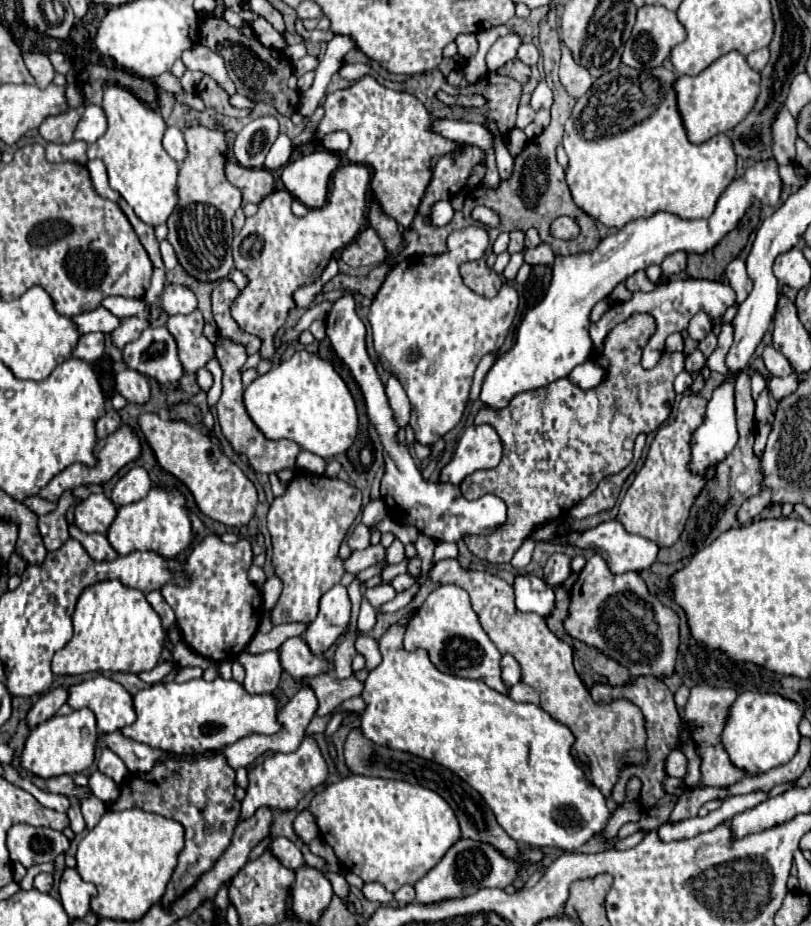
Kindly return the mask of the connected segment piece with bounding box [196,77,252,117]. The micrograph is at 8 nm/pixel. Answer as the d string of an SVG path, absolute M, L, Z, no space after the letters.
M204 77L198 87L198 97L204 101L206 107L214 107L218 113L228 115L228 117L248 117L252 113L252 109L236 109L230 105L228 101L228 93L224 89L220 89L212 77Z

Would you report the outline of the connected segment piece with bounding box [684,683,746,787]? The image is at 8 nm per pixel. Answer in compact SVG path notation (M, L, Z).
M694 685L690 689L690 697L688 703L684 707L684 719L688 723L694 725L692 737L694 741L700 745L700 757L702 757L702 783L704 787L720 787L720 785L732 785L736 781L740 781L746 773L740 771L738 767L734 767L728 759L728 753L724 751L724 747L720 745L720 733L722 727L726 723L726 715L728 715L728 707L736 701L738 693L734 689L726 689L726 687L712 687L712 685Z

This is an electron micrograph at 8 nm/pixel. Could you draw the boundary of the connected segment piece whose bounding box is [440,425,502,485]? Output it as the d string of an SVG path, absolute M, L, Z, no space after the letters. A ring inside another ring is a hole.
M470 425L458 441L452 461L442 469L440 481L460 485L460 481L478 471L492 469L500 463L502 441L490 425Z

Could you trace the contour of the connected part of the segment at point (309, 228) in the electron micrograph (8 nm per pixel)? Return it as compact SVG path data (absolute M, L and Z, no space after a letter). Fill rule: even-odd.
M348 163L332 173L332 183L330 183L328 199L326 199L324 207L310 209L304 217L296 217L290 211L290 193L284 189L274 191L266 199L262 199L262 203L258 205L258 213L248 217L242 231L238 235L234 235L234 241L232 241L234 267L240 269L250 279L250 283L236 299L236 303L232 307L232 317L238 321L238 325L244 331L262 339L262 349L260 349L262 359L270 359L274 355L274 333L284 325L288 311L294 309L292 293L298 287L312 283L322 273L324 263L328 263L332 259L334 251L352 243L352 239L356 239L356 235L360 233L360 227L364 223L368 185L370 185L370 171L364 165Z

